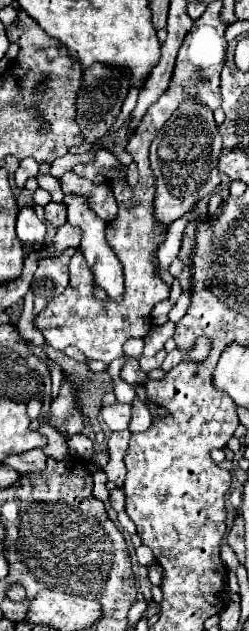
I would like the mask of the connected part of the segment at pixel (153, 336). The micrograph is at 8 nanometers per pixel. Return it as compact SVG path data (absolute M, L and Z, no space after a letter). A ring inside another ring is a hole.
M164 323L164 325L152 325L152 329L148 331L147 336L144 340L144 355L146 357L152 357L152 355L156 355L162 347L164 347L164 343L170 339L174 335L174 323Z

